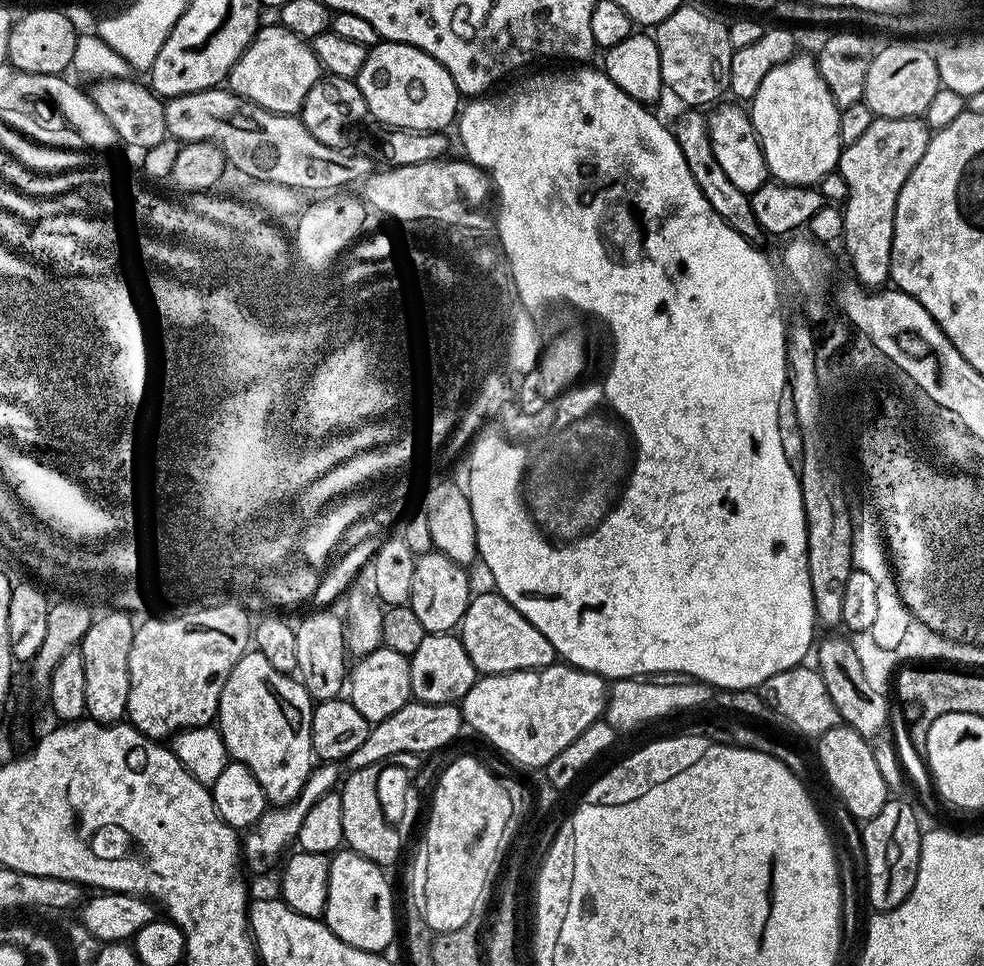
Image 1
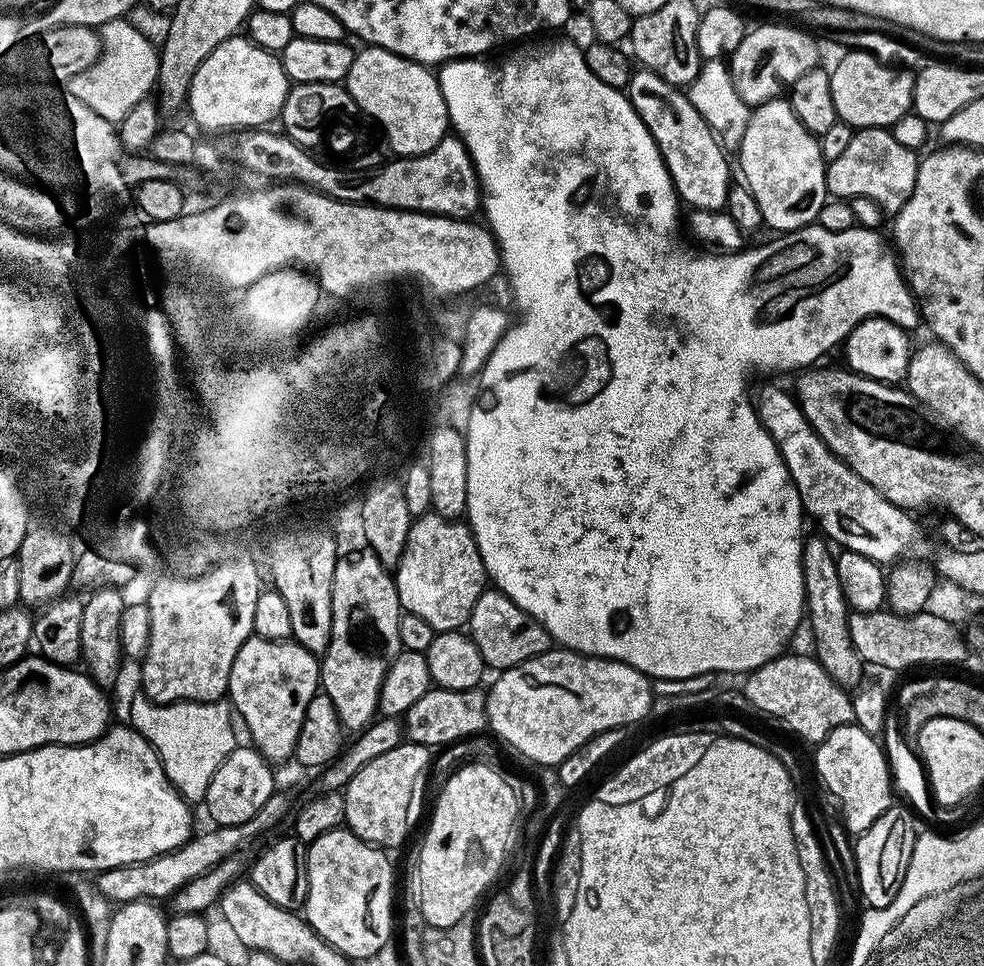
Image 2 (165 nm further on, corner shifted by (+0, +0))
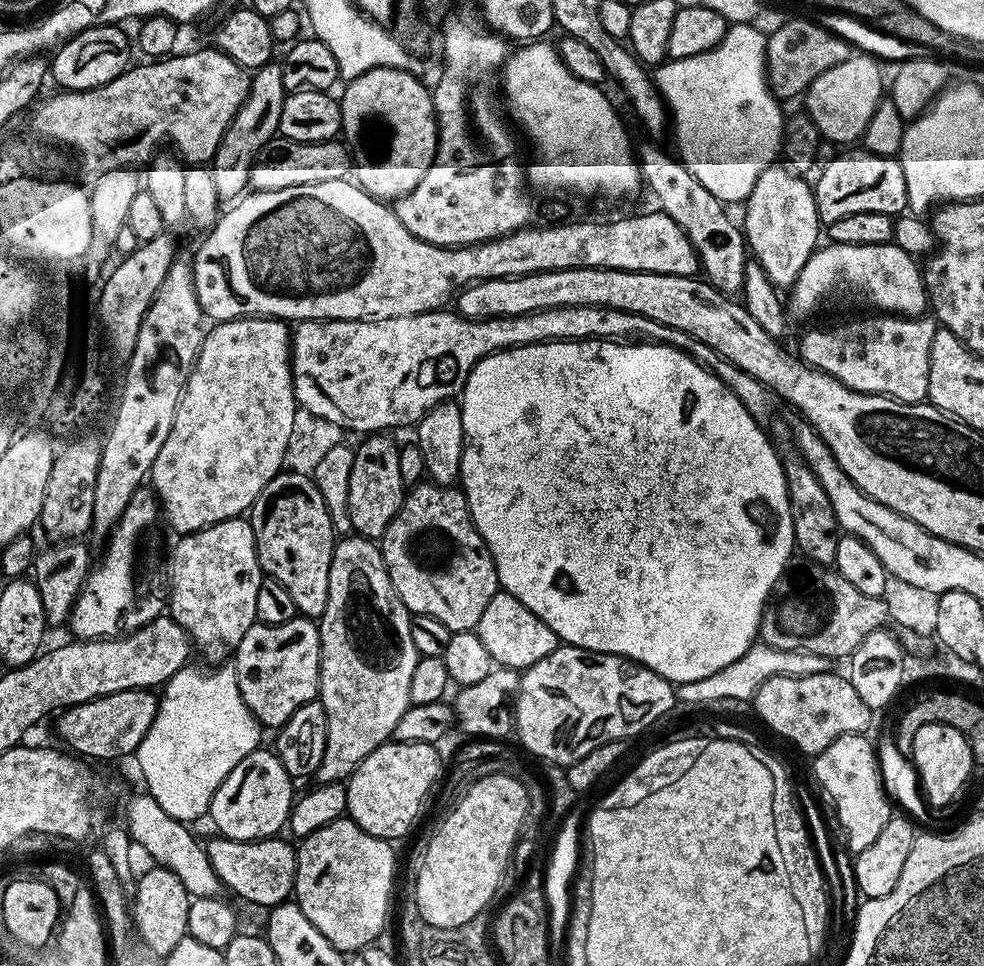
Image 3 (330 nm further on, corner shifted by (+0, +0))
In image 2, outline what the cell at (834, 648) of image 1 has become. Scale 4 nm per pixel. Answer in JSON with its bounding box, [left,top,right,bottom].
[802,535,866,690]

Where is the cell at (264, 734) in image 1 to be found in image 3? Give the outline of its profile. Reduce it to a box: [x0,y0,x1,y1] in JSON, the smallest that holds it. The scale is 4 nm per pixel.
[234,615,320,730]

